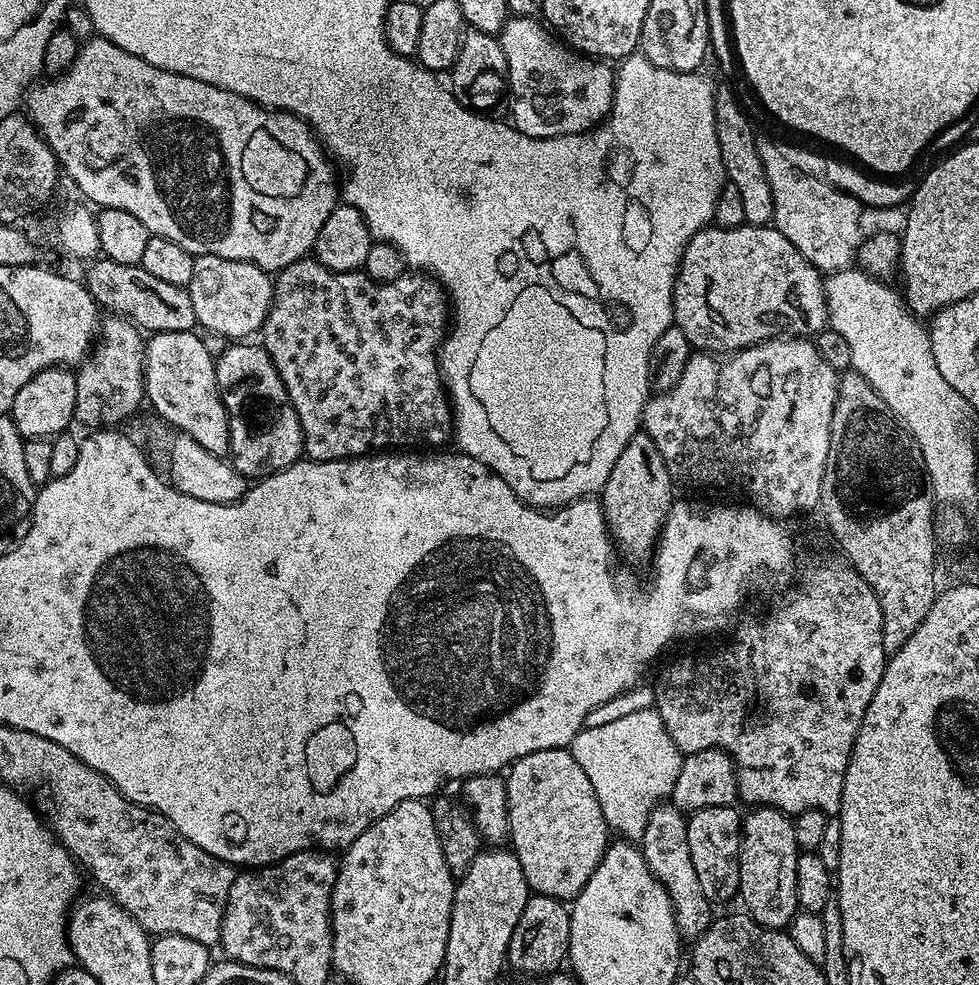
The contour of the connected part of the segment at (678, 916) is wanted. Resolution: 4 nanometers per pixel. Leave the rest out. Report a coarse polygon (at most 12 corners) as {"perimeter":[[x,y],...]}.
{"perimeter":[[650,810],[642,851],[695,941],[714,919],[690,859],[685,813]]}

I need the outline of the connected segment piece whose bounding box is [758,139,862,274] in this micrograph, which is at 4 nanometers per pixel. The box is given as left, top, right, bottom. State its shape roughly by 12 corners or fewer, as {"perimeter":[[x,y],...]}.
{"perimeter":[[758,143],[772,224],[822,274],[857,259],[855,197]]}

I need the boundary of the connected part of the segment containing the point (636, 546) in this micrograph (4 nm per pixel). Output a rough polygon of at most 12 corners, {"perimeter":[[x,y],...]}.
{"perimeter":[[642,430],[598,496],[619,555],[653,559],[674,481]]}

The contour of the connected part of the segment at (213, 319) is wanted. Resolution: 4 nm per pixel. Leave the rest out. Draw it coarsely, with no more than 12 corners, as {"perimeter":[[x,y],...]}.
{"perimeter":[[197,256],[196,323],[225,341],[261,331],[274,280],[250,262]]}

